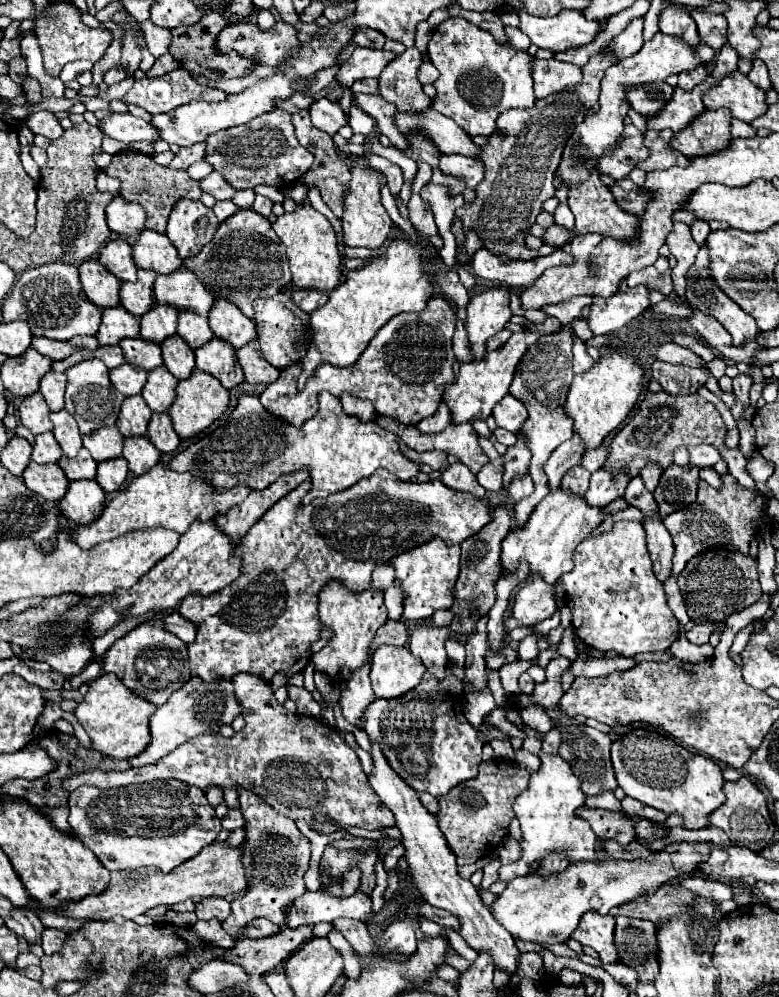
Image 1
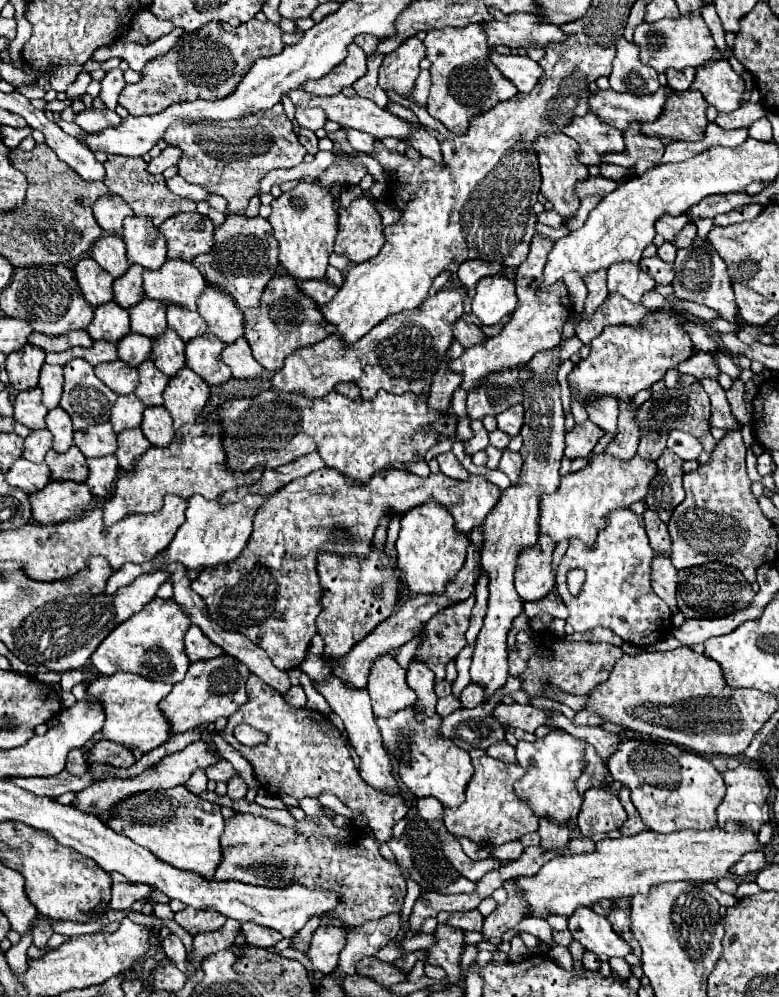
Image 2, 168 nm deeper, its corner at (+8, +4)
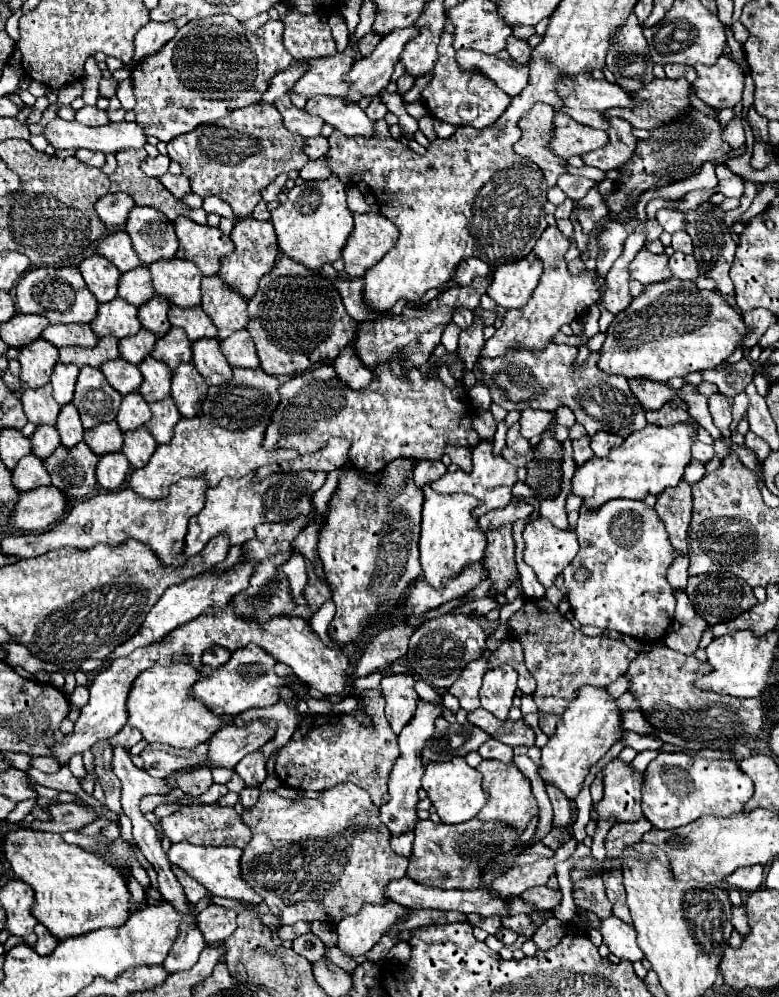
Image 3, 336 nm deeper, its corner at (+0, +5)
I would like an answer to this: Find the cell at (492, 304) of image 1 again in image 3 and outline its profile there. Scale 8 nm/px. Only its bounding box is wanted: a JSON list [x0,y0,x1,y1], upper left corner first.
[487,252,543,310]

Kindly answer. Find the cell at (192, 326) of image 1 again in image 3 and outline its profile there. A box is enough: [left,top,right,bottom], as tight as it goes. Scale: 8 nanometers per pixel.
[169,306,217,340]

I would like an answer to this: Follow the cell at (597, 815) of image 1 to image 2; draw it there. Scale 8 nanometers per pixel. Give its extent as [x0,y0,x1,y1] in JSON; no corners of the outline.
[579,787,627,835]

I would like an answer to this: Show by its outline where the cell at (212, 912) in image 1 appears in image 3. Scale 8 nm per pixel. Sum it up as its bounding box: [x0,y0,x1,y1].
[197,904,237,944]

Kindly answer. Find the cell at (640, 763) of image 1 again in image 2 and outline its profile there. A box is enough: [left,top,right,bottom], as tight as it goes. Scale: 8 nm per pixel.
[607,739,725,833]

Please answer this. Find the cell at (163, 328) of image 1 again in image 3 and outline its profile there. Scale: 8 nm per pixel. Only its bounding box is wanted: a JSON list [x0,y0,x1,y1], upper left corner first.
[137,296,171,338]

